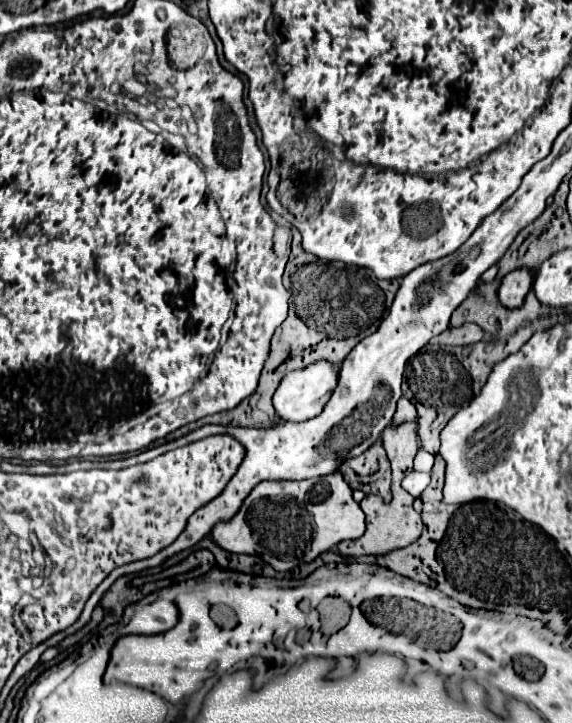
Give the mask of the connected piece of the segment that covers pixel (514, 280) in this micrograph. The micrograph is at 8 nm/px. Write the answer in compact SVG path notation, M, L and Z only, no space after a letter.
M519 268L513 270L509 274L505 274L501 278L501 286L499 286L499 300L503 306L509 308L519 308L527 296L527 292L533 286L533 270L529 268Z

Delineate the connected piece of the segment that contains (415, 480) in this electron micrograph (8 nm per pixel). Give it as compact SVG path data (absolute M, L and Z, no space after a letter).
M412 471L408 473L402 481L402 487L409 492L414 498L421 495L423 490L431 481L430 473Z

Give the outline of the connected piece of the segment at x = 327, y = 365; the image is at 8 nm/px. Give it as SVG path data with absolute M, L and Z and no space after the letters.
M319 360L307 368L289 372L281 380L281 384L273 396L273 406L277 410L277 416L281 420L293 420L293 422L303 422L303 420L315 418L323 410L329 396L333 394L335 386L337 386L337 376L339 376L339 366L335 366L329 360Z

